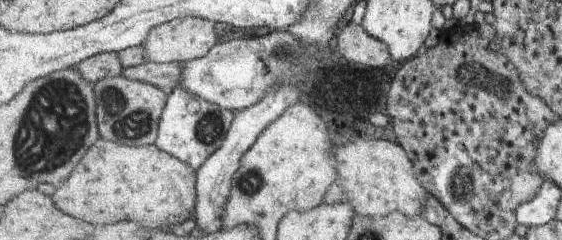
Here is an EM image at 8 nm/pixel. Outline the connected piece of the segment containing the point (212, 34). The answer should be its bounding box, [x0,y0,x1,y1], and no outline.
[143,17,222,63]

